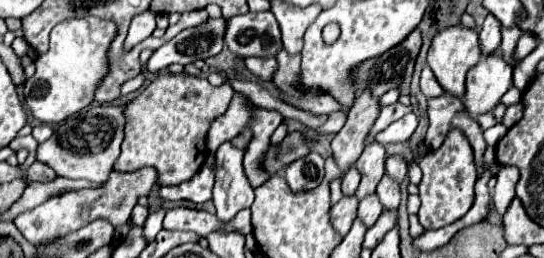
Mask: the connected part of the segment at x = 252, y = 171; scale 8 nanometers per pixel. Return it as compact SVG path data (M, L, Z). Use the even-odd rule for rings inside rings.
M234 95L232 101L230 101L230 105L228 105L228 109L212 121L212 125L210 125L210 129L208 129L206 145L208 145L210 153L214 153L220 143L232 141L232 139L234 139L236 135L240 135L246 127L250 127L252 133L254 133L254 139L250 141L250 145L248 145L248 149L246 149L246 153L244 153L244 171L246 171L246 175L248 175L252 187L258 187L258 183L264 183L264 181L270 177L266 171L260 171L262 151L268 149L270 140L273 145L280 145L287 134L286 123L282 122L282 124L280 124L280 121L282 121L282 115L280 115L278 111L270 111L270 109L264 109L264 107L258 107L258 105L254 105L246 95Z

